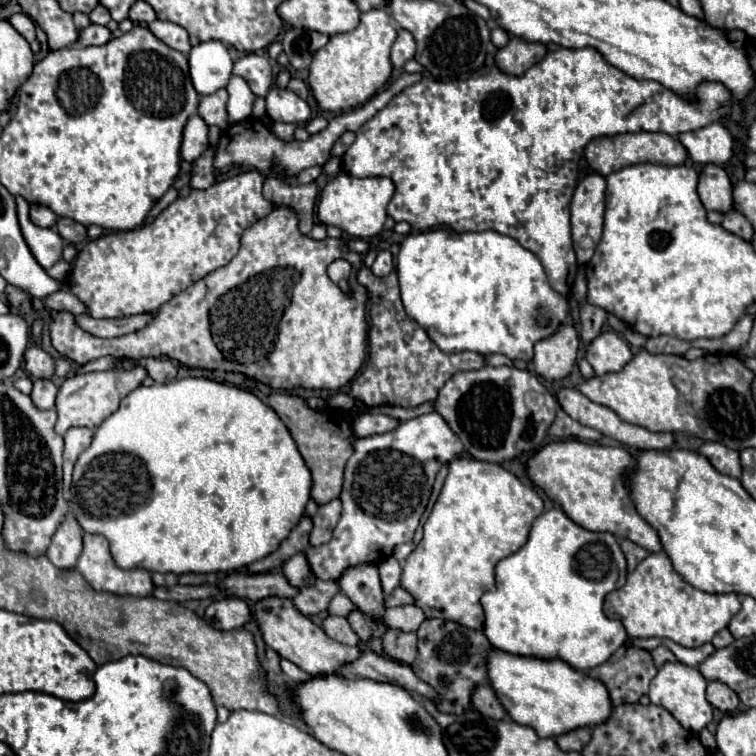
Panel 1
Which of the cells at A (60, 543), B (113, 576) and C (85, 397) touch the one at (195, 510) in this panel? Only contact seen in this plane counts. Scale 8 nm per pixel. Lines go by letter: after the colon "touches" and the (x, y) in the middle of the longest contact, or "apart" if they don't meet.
A: touches (77, 521)
B: touches (113, 558)
C: touches (117, 408)

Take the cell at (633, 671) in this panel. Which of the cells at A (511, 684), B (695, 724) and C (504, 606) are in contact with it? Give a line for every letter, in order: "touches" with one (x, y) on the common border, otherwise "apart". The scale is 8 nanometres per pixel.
A: touches (603, 685)
B: touches (651, 680)
C: touches (609, 656)

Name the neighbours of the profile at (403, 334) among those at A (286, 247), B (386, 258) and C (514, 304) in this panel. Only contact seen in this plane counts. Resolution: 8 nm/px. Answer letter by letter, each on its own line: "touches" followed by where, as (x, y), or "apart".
A: touches (367, 320)
B: touches (382, 275)
C: touches (425, 329)

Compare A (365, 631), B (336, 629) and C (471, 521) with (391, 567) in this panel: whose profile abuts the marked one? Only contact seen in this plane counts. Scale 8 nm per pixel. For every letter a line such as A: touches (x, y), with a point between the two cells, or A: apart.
A: apart
B: apart
C: touches (401, 575)

